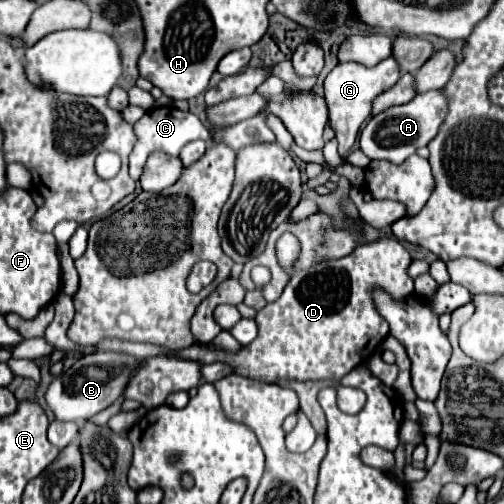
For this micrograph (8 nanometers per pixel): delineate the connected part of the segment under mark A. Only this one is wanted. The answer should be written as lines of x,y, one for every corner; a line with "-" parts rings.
440,90
416,94
416,98
410,104
392,106
370,118
370,122
360,132
360,150
372,160
390,160
394,164
400,164
438,134
438,128
446,120
446,114
448,102

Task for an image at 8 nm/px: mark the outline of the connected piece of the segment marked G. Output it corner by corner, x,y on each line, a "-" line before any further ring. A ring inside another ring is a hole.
394,56
378,62
372,68
366,68
362,64
356,62
344,62
338,64
324,80
324,88
326,88
326,104
328,104
328,116
330,116
330,126
336,132
338,138
338,154
340,158
346,158
350,148
356,142
358,130
360,126
372,116
372,102
376,96
380,96
382,92
390,90
400,78
400,66
398,60

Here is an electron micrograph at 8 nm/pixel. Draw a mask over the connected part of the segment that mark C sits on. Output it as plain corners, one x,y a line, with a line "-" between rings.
162,106
162,108
152,108
148,110
136,124
134,124
134,132
138,136
138,142
130,154
130,176
132,180
138,180
144,168
146,158
152,152
164,152
168,156
178,156
182,146
186,146
186,142
194,142
194,140
212,140
210,130
206,130
206,126
200,122
198,116
194,116
192,112
182,112
174,106

